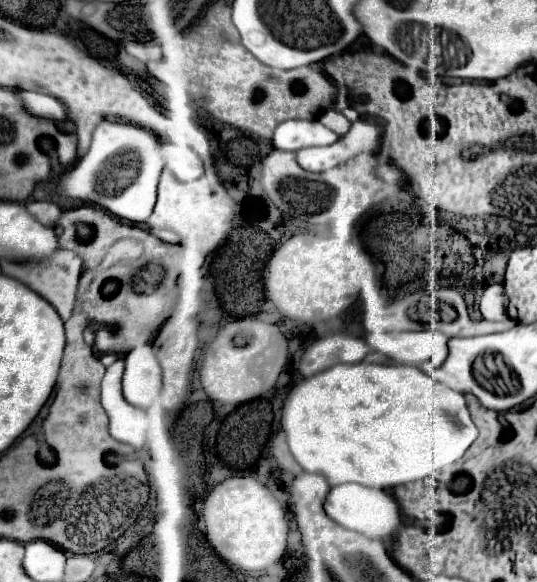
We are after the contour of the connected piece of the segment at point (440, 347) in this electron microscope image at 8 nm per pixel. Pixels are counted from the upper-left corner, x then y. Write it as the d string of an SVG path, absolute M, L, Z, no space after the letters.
M422 330L422 332L392 332L378 338L376 350L386 354L396 364L420 366L428 360L440 368L448 358L448 338L442 332Z

